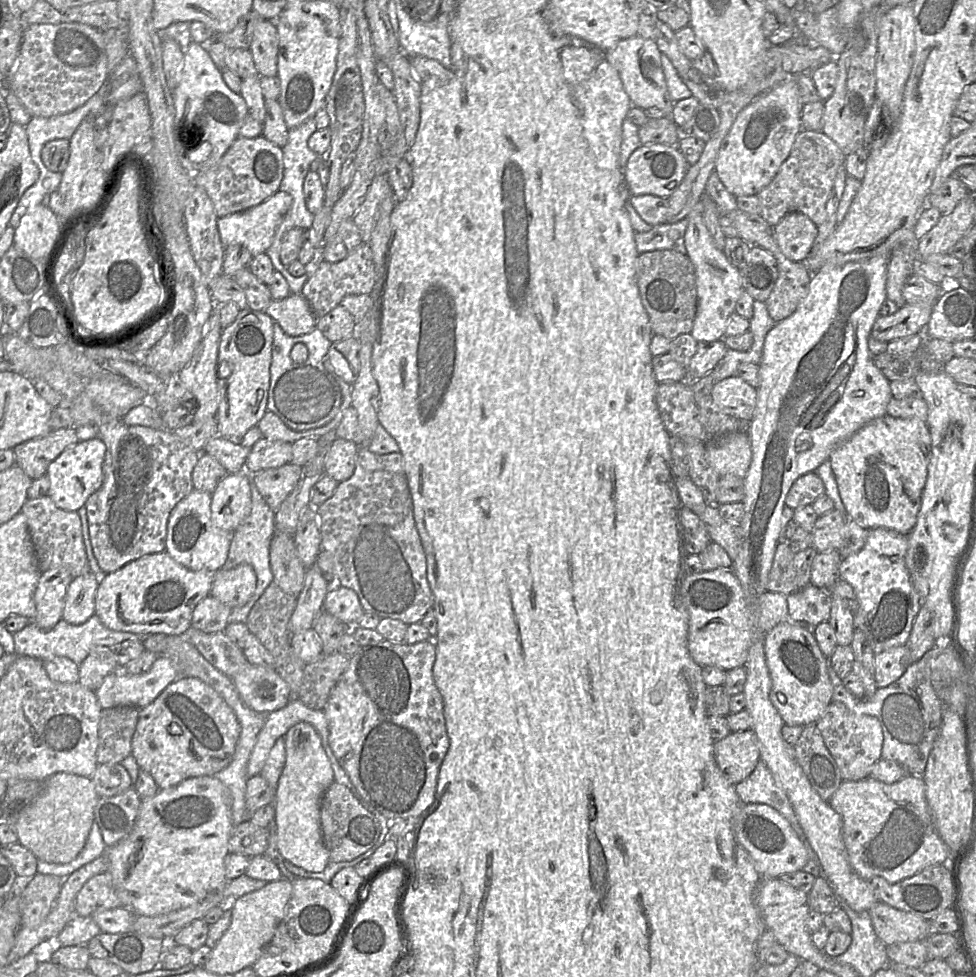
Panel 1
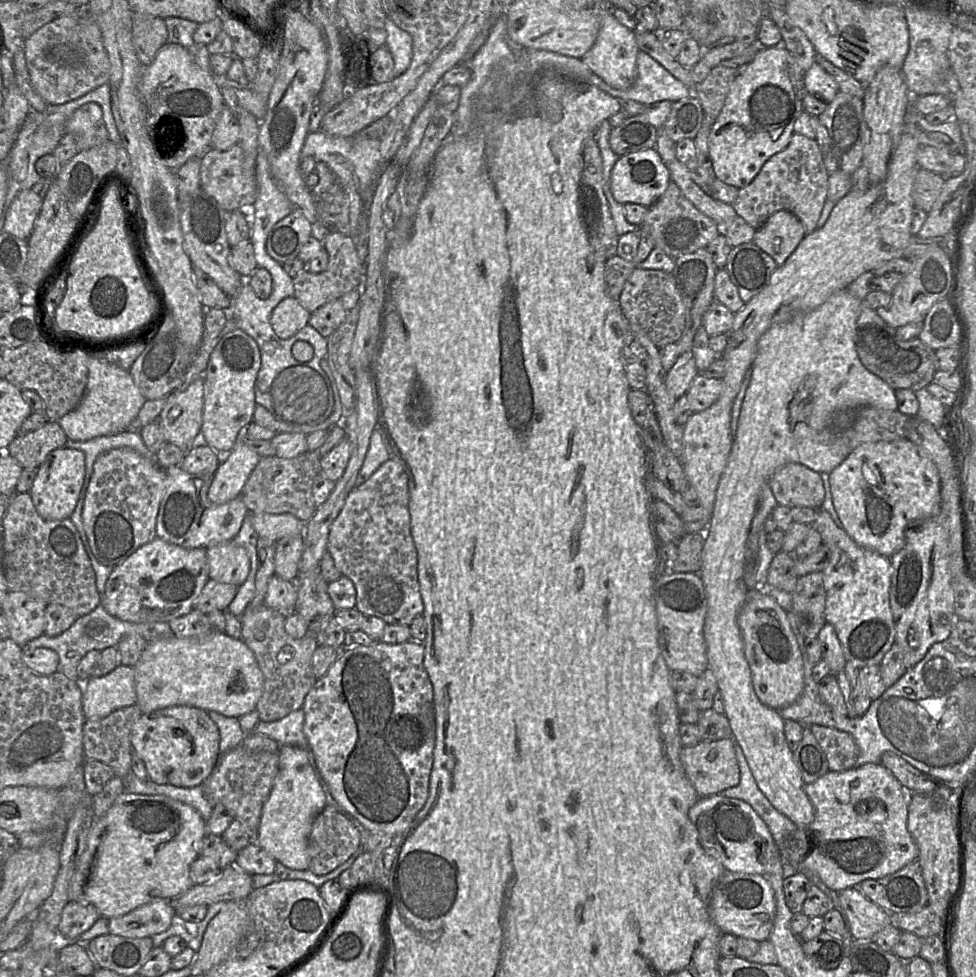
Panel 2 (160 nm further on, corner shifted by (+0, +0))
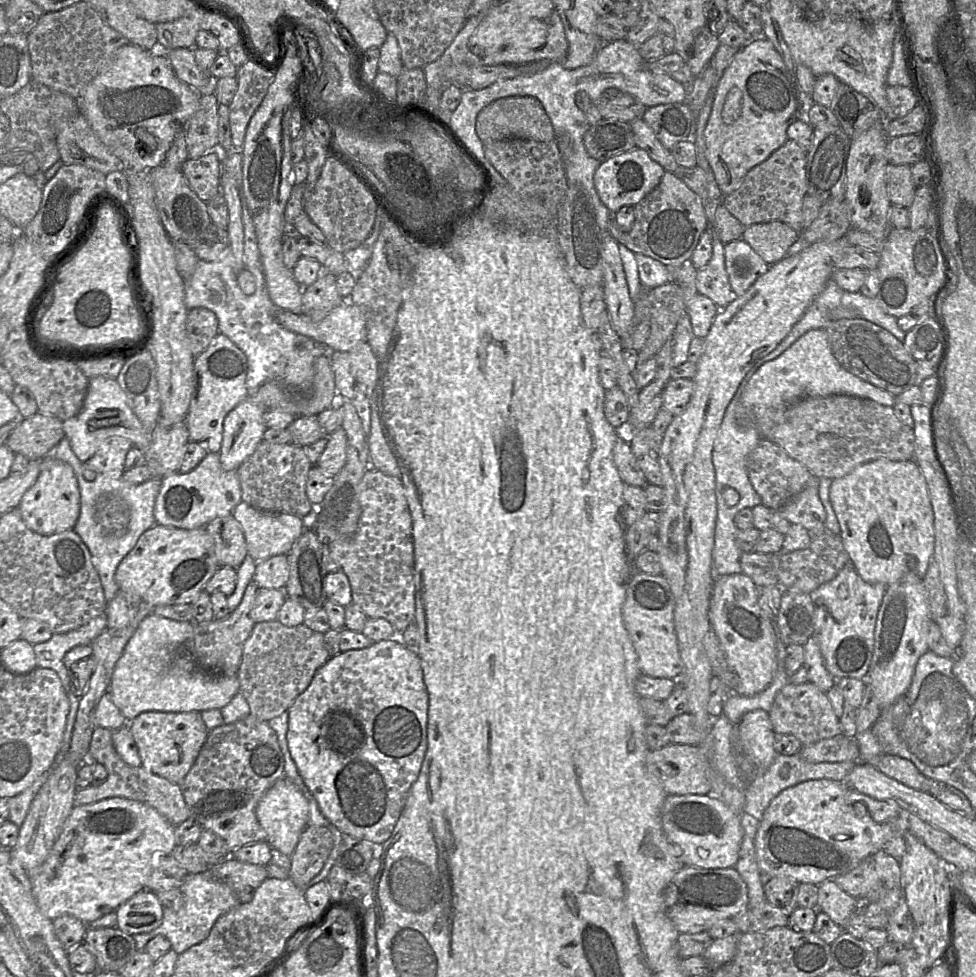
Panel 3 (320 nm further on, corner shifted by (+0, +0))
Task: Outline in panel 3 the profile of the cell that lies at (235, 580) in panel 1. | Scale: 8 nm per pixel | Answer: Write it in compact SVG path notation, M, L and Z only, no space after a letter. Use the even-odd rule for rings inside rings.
M233 515L216 518L205 528L213 538L219 566L237 569L247 555L247 544L243 530Z

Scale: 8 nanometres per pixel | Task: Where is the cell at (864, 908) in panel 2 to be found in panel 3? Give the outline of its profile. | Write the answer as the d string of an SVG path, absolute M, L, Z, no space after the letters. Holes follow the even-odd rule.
M825 880L818 884L817 911L825 912L841 928L848 924L859 909L860 902L842 890L834 880Z

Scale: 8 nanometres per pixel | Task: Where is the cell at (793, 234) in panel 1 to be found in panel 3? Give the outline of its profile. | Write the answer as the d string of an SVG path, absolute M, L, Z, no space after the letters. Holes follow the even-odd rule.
M775 220L745 227L742 238L768 264L773 265L787 255L798 236L786 223Z

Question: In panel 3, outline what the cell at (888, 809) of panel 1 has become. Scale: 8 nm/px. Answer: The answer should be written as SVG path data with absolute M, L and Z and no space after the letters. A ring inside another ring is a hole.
M819 779L799 783L779 793L765 810L754 839L761 873L771 878L788 877L799 883L818 885L852 870L864 858L877 851L885 851L899 860L906 849L902 833L897 833L889 824L875 822L862 802L849 799L851 791L856 790L845 782Z

